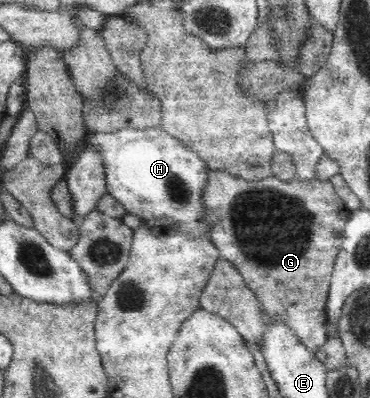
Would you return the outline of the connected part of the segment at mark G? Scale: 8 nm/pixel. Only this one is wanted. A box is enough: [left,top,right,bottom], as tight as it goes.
[202,169,351,354]

